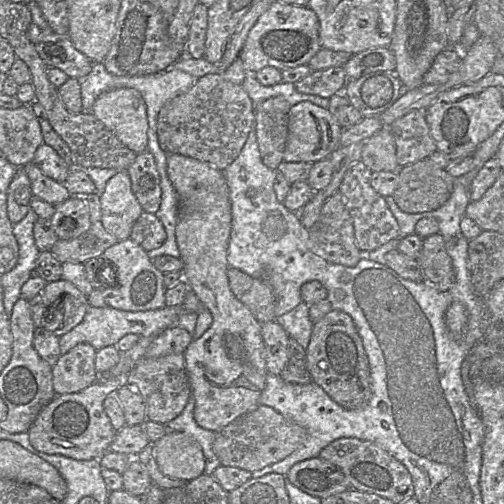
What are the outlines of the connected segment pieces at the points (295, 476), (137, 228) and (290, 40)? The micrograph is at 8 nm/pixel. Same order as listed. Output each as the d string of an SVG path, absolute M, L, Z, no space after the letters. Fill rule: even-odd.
M319 456L296 463L285 478L301 491L321 499L349 489L339 468Z
M142 212L134 223L129 239L146 252L159 248L166 239L166 232L155 214Z
M274 2L257 20L249 31L240 51L247 72L273 66L280 70L307 64L322 46L319 40L319 20L316 13L306 6Z

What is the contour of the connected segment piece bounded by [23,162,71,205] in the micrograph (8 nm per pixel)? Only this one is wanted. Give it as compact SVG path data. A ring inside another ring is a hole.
M33 162L23 166L23 169L30 181L33 197L52 205L58 205L71 196L65 183L49 178Z

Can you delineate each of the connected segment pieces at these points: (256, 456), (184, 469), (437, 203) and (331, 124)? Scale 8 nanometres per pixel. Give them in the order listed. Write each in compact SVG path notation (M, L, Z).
M258 405L215 432L213 451L222 466L254 472L283 460L299 449L308 437L305 428L287 419L272 407Z
M172 431L153 443L159 470L167 477L189 482L202 475L205 458L199 443L191 436Z
M429 159L402 167L392 195L405 213L417 214L440 208L451 196L455 178Z
M308 101L291 106L283 161L315 163L330 157L331 153L339 147L342 130L342 127L328 109Z

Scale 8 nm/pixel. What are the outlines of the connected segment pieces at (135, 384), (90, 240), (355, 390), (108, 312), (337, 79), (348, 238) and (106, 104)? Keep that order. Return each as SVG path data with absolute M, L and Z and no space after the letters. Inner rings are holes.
M183 353L141 359L127 375L127 385L143 398L146 405L146 420L162 425L179 416L191 396Z
M92 193L80 197L84 198L88 205L90 227L75 239L55 242L51 252L60 263L83 264L89 259L102 257L107 248L118 242L102 224L100 194Z
M332 310L313 325L306 349L306 369L338 405L353 410L364 407L372 397L372 381L368 356L362 339L350 315Z
M89 306L83 320L69 332L59 337L61 355L68 352L78 343L88 343L96 350L106 346L114 346L124 335L137 334L149 336L158 334L170 327L180 327L187 330L193 340L198 314L186 312L181 306L164 306L160 309L147 311L124 311L104 306L101 308Z
M342 66L315 70L294 85L300 93L329 99L336 93L343 93L346 85L346 72Z
M340 192L324 202L319 218L309 229L309 248L327 262L347 267L363 258L356 246L353 219Z
M117 88L106 91L97 98L90 112L130 150L137 154L147 151L148 120L146 105L137 90Z

